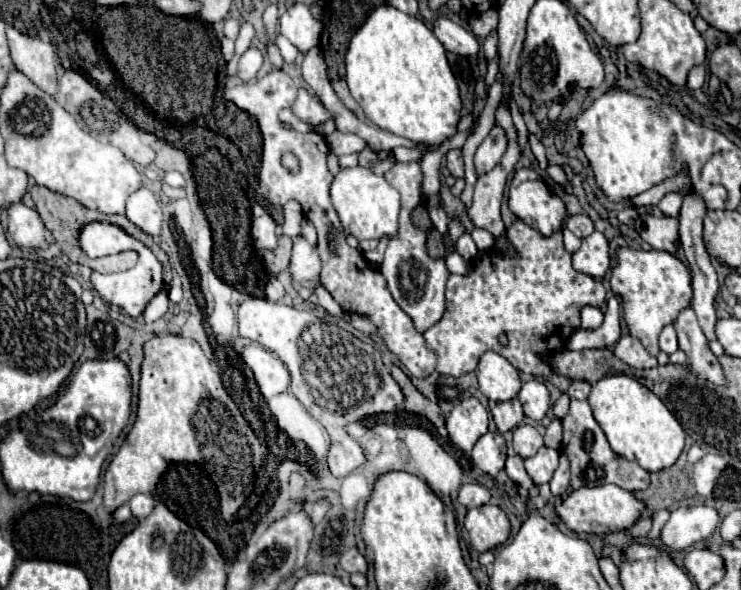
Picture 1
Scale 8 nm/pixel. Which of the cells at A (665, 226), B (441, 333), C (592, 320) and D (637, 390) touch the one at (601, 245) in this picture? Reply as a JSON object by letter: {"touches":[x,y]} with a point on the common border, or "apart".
{"A":"apart","B":{"touches":[577,270]},"C":"apart","D":"apart"}

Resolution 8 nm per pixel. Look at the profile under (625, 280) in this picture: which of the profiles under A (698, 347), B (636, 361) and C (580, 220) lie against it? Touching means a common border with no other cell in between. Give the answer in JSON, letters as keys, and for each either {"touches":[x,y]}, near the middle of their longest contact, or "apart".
{"A":{"touches":[679,313]},"B":{"touches":[642,344]},"C":"apart"}

